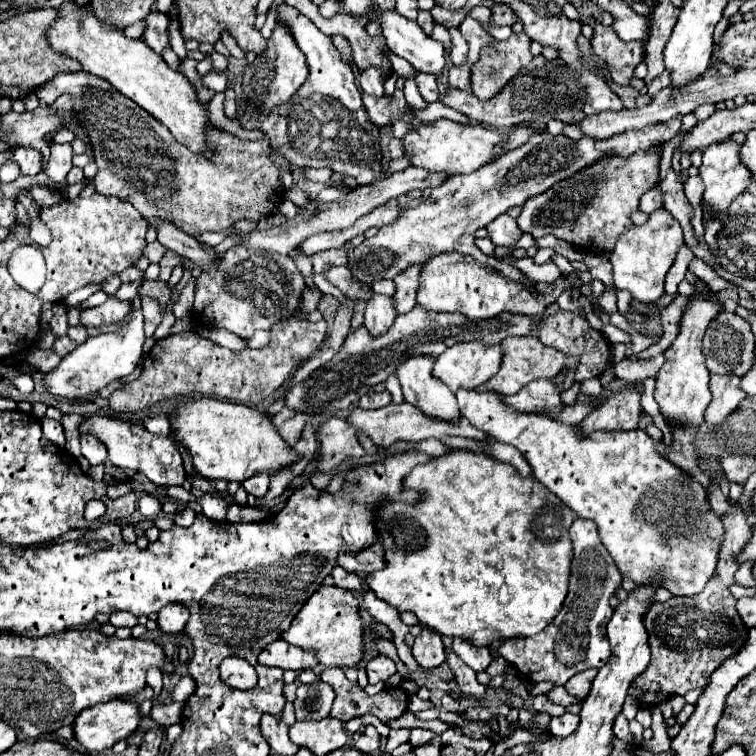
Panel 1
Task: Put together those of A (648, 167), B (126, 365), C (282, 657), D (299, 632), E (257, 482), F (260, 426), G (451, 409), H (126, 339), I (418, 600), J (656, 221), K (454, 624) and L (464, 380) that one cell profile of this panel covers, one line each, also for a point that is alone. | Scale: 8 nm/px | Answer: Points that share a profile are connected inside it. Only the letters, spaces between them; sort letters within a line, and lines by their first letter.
A
B H
C
D
E
F
G
I K
J
L

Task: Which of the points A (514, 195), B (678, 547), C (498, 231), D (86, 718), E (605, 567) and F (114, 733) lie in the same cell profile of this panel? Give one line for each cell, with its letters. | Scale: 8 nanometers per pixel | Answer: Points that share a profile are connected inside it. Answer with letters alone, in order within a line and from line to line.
A
B
C
D F
E

